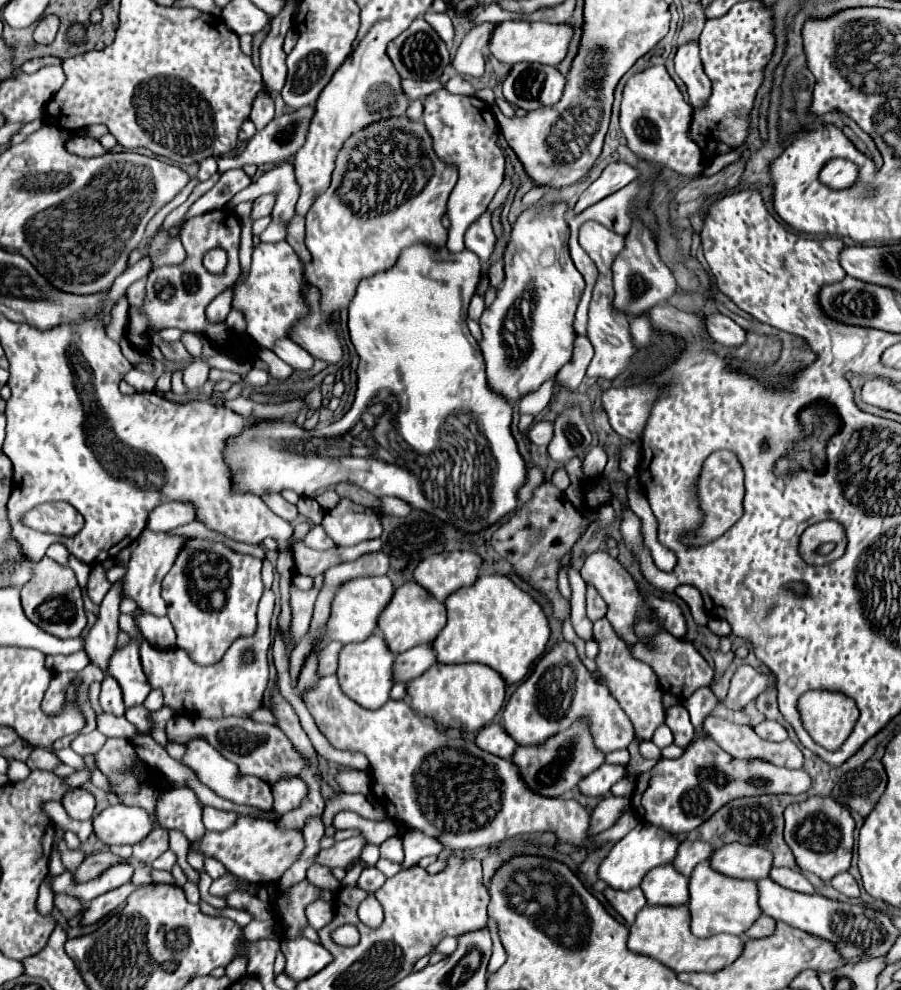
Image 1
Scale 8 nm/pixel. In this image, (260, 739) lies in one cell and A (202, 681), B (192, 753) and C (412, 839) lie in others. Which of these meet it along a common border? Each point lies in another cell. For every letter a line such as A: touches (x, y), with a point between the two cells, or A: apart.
A: touches (211, 717)
B: touches (214, 748)
C: apart

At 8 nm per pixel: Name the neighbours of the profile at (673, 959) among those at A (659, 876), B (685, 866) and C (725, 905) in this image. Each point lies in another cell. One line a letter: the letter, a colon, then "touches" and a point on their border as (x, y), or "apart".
A: touches (666, 905)
B: apart
C: touches (709, 936)

